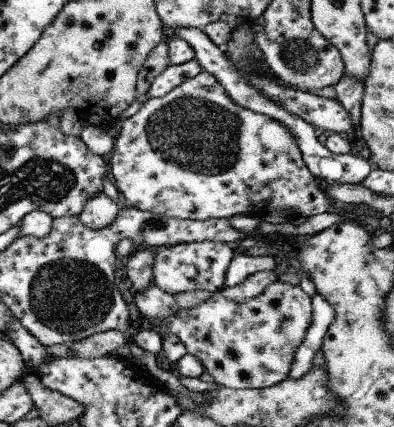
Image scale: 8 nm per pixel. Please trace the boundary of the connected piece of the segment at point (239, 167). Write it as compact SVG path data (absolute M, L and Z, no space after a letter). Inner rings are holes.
M202 70L196 77L187 79L184 83L181 83L162 97L146 98L144 105L142 105L142 108L137 113L124 117L121 120L118 131L114 134L114 139L113 150L107 158L107 173L117 187L123 200L123 205L139 209L140 211L183 220L230 219L230 217L235 215L251 215L258 217L260 220L265 220L266 215L270 211L278 209L278 211L284 211L284 213L288 211L288 214L285 216L286 222L295 221L300 217L309 218L312 215L324 213L325 211L332 211L331 205L333 202L323 190L323 184L306 167L298 143L296 143L294 135L286 129L286 125L282 125L276 119L270 119L268 115L256 113L256 111L246 109L246 107L234 103L226 89L224 89L224 85L220 85L218 79L212 73L208 73L208 71Z

